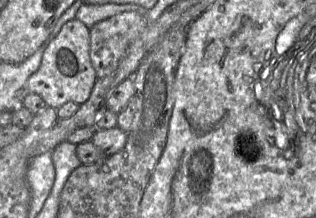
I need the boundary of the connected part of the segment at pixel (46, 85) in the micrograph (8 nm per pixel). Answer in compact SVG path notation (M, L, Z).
M76 18L66 22L45 49L40 67L29 77L25 85L25 93L39 95L48 107L56 110L67 102L84 104L89 99L97 80L90 58L89 30Z

